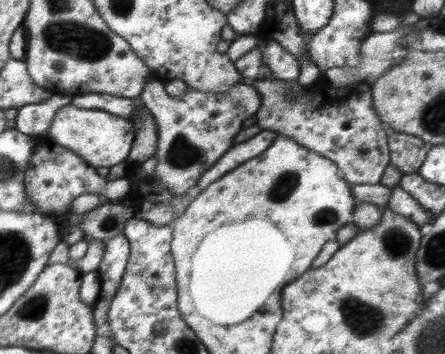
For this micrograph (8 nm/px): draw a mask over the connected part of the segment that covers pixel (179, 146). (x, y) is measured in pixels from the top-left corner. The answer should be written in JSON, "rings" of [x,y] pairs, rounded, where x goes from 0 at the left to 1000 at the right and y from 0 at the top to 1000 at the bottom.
{"rings":[[[339,223],[328,232],[310,282],[342,316],[355,356],[355,404],[348,429],[355,455],[346,480],[348,503],[357,506],[389,554],[411,554],[416,542],[425,548],[425,540],[443,525],[443,506],[458,480],[481,466],[481,458],[528,410],[526,390],[544,364],[542,353],[584,302],[587,268],[566,229],[551,226],[510,260],[452,260],[422,249],[411,271],[389,277],[371,260],[364,234]]]}

